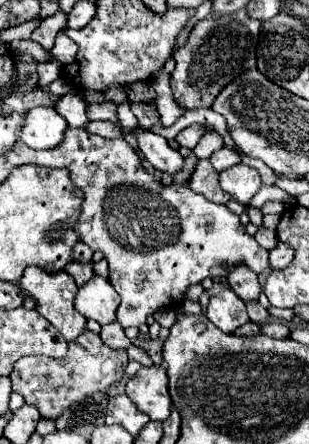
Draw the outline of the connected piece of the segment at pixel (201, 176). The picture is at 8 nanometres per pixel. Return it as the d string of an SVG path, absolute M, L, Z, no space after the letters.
M209 160L197 162L187 186L191 190L197 190L199 194L203 194L207 200L211 200L215 204L227 204L231 200L231 196L219 188L219 174L217 174L217 170L213 170Z

